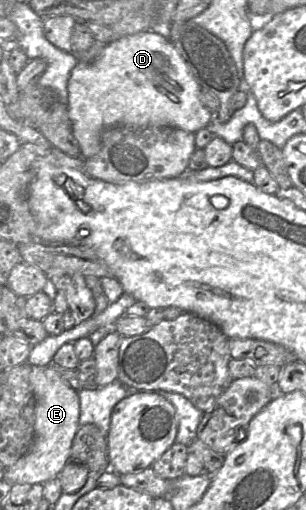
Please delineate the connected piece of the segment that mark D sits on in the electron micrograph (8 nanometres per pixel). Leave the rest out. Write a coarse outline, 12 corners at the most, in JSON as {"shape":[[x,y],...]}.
{"shape":[[148,30],[70,73],[80,156],[112,127],[190,133],[214,114],[184,59]]}

